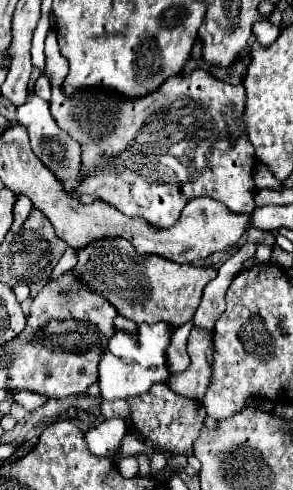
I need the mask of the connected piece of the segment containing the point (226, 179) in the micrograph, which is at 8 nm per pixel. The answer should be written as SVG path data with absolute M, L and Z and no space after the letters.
M48 32L46 36L46 76L52 86L50 96L50 112L54 114L58 124L78 124L78 142L82 148L82 180L78 182L78 188L70 192L74 198L80 198L84 194L92 194L100 198L102 202L108 202L110 206L118 208L130 218L142 218L148 220L154 228L170 228L184 206L198 198L208 196L224 206L228 206L232 212L240 214L252 214L254 212L254 148L246 136L240 136L238 140L230 138L228 124L224 120L224 108L238 104L242 108L244 104L244 88L232 86L228 82L216 80L206 70L194 70L188 76L170 76L158 90L140 96L130 98L122 96L112 90L92 88L92 90L78 90L72 96L66 96L64 92L64 80L68 76L68 60L60 54L56 32Z

